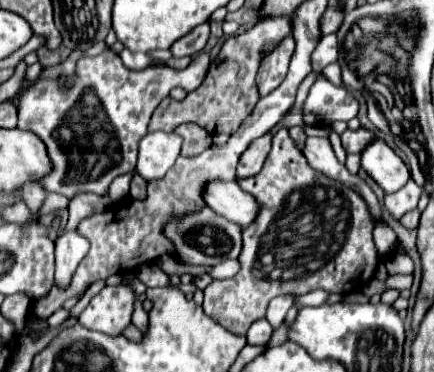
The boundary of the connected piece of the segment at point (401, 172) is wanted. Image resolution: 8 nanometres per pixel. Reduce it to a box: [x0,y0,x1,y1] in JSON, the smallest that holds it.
[362,139,410,193]

